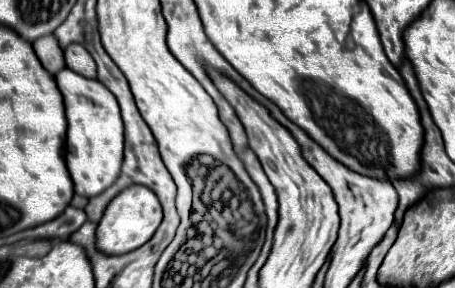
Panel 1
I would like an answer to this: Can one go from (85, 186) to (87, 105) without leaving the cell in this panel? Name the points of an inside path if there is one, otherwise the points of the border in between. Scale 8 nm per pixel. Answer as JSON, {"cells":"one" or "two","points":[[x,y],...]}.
{"cells":"one","points":[[90,185],[95,160]]}

